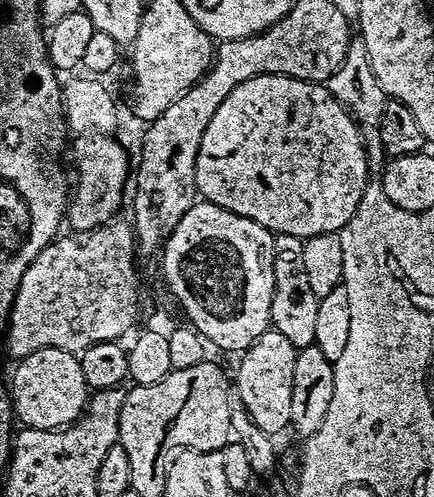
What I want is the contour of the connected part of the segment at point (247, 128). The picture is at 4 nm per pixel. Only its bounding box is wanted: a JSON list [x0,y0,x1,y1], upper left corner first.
[196,76,370,237]

